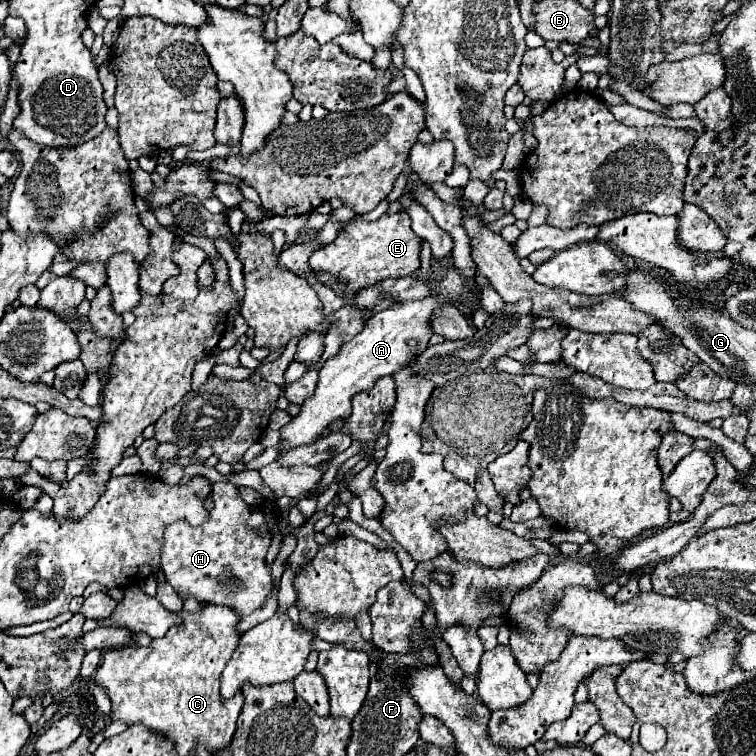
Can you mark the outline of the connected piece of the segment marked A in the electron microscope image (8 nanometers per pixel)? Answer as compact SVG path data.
M450 267L446 277L436 285L436 293L422 301L408 301L408 303L394 303L390 309L380 311L372 315L364 329L348 343L344 343L340 355L328 359L324 367L320 369L320 379L316 385L316 391L312 397L306 397L304 403L300 405L300 413L292 417L288 425L280 429L280 453L290 451L300 445L310 445L316 443L322 433L340 419L346 419L352 413L352 397L356 393L368 391L374 387L376 379L392 375L396 367L404 367L412 355L416 353L414 347L410 347L406 341L408 339L418 339L418 353L422 353L428 347L428 339L432 337L432 327L430 325L430 315L438 307L438 303L460 303L462 299L472 297L464 289L464 277L456 267Z

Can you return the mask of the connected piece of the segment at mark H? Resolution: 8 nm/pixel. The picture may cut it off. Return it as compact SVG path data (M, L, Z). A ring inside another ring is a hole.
M214 483L212 499L214 499L214 509L200 527L192 527L184 521L176 521L166 527L160 569L166 575L166 581L172 583L172 587L182 599L194 597L196 601L230 605L238 615L244 617L250 615L256 607L260 607L262 601L272 593L272 577L270 569L266 567L266 553L272 539L272 533L264 521L264 509L268 503L248 507L238 497L238 487L232 483Z

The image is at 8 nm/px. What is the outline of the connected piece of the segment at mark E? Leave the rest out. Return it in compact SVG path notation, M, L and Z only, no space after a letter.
M398 211L394 215L384 213L372 223L364 221L362 217L352 219L338 235L338 239L312 253L308 263L314 271L326 271L334 277L346 279L346 287L350 291L358 291L376 285L388 277L412 275L416 269L420 269L420 249L422 239L412 231L408 213Z

